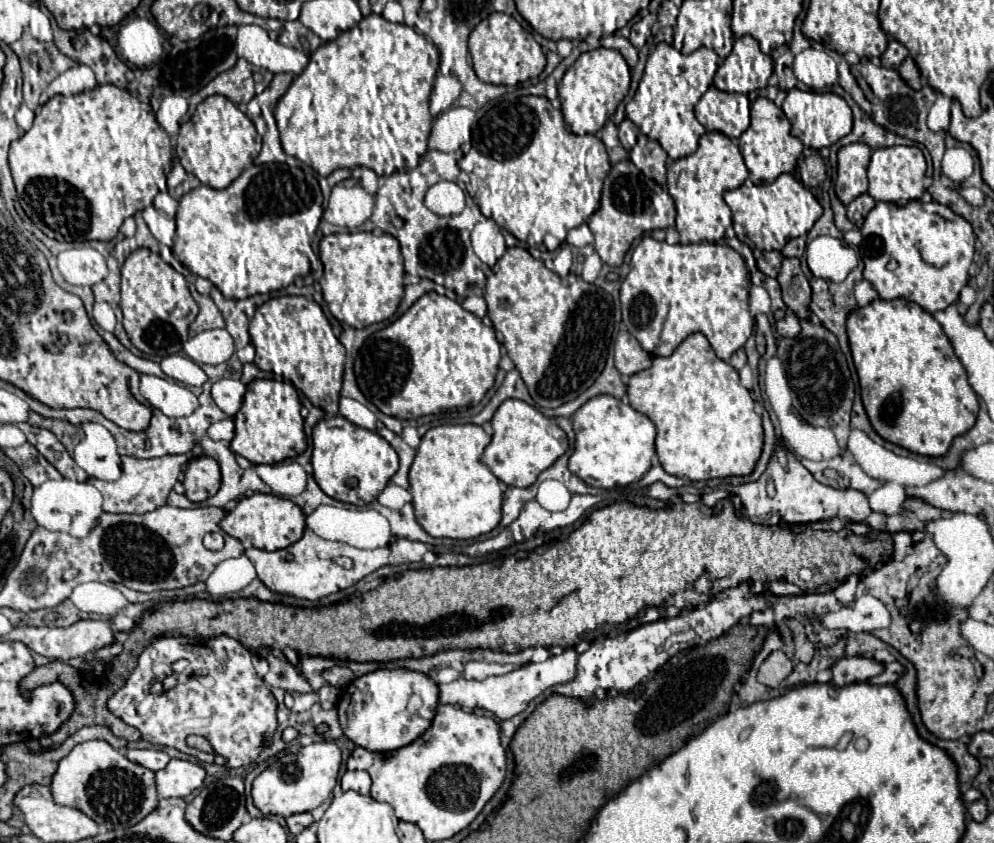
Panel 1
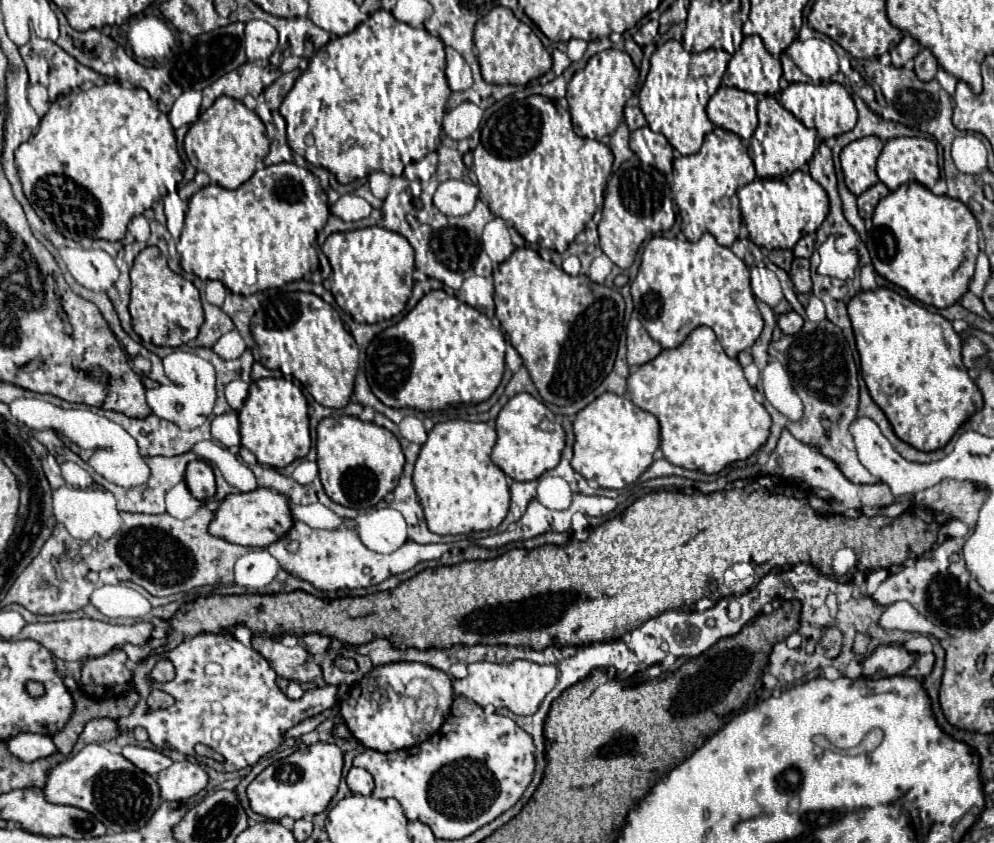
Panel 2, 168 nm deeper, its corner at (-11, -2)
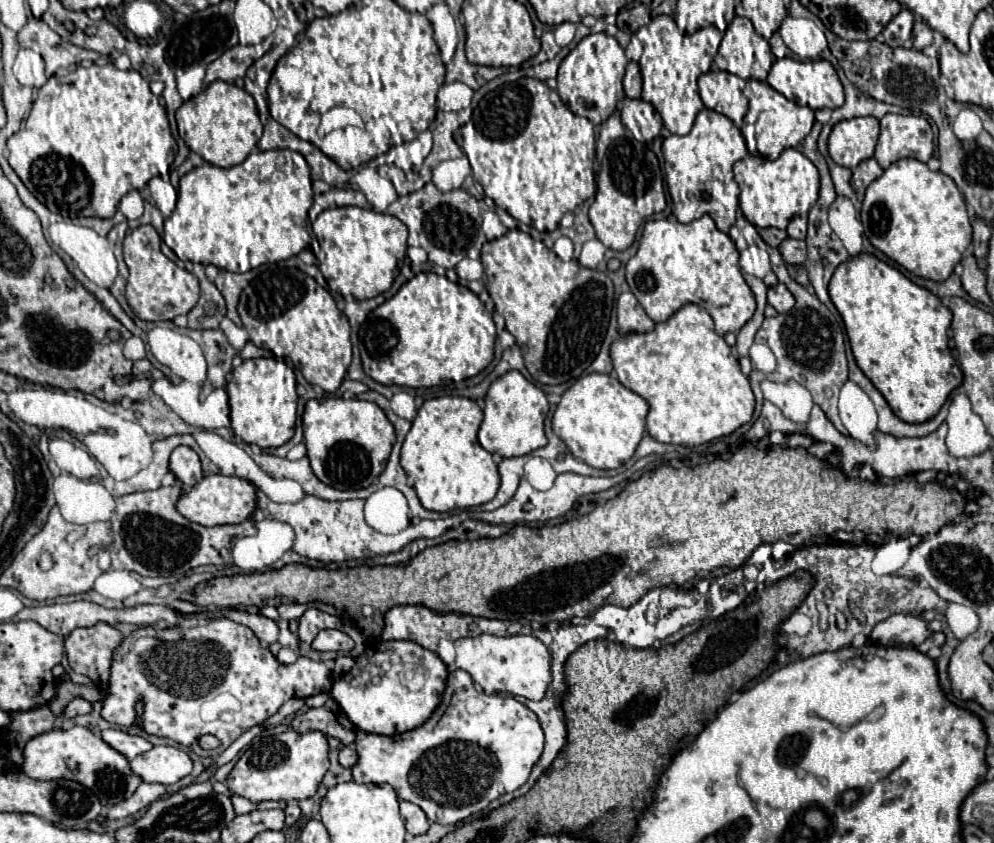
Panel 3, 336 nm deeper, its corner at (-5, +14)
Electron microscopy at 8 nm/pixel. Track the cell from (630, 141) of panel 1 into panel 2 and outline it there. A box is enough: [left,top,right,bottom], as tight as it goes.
[625,104,647,132]

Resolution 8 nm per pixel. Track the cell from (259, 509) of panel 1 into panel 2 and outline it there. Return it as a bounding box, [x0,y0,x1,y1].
[209,488,295,548]

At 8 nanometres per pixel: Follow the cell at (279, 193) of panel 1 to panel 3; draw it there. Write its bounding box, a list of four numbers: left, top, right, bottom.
[163,150,321,272]

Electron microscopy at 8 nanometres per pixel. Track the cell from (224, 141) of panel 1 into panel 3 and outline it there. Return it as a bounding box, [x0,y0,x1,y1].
[177,80,263,168]

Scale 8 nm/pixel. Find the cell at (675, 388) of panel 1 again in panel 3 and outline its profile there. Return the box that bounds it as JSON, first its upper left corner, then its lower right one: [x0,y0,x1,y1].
[609,304,755,446]

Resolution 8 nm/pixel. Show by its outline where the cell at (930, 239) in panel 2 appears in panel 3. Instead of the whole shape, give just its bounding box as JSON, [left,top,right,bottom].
[861,158,971,282]

